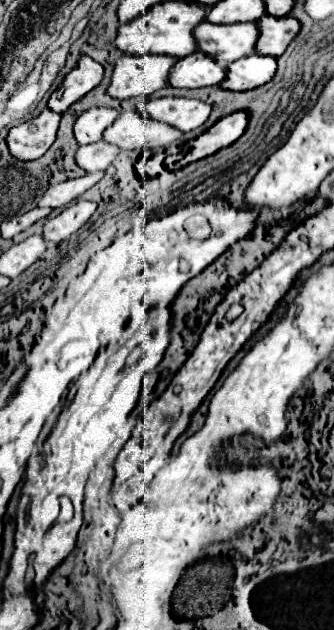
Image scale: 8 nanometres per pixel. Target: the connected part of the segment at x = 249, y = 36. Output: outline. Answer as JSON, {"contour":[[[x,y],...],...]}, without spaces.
{"contour":[[[200,23],[196,25],[196,43],[200,45],[198,51],[206,53],[214,61],[220,61],[220,65],[230,65],[232,61],[240,57],[248,57],[256,49],[256,37],[258,27],[256,23],[234,23],[234,25],[214,25],[214,23]]]}

